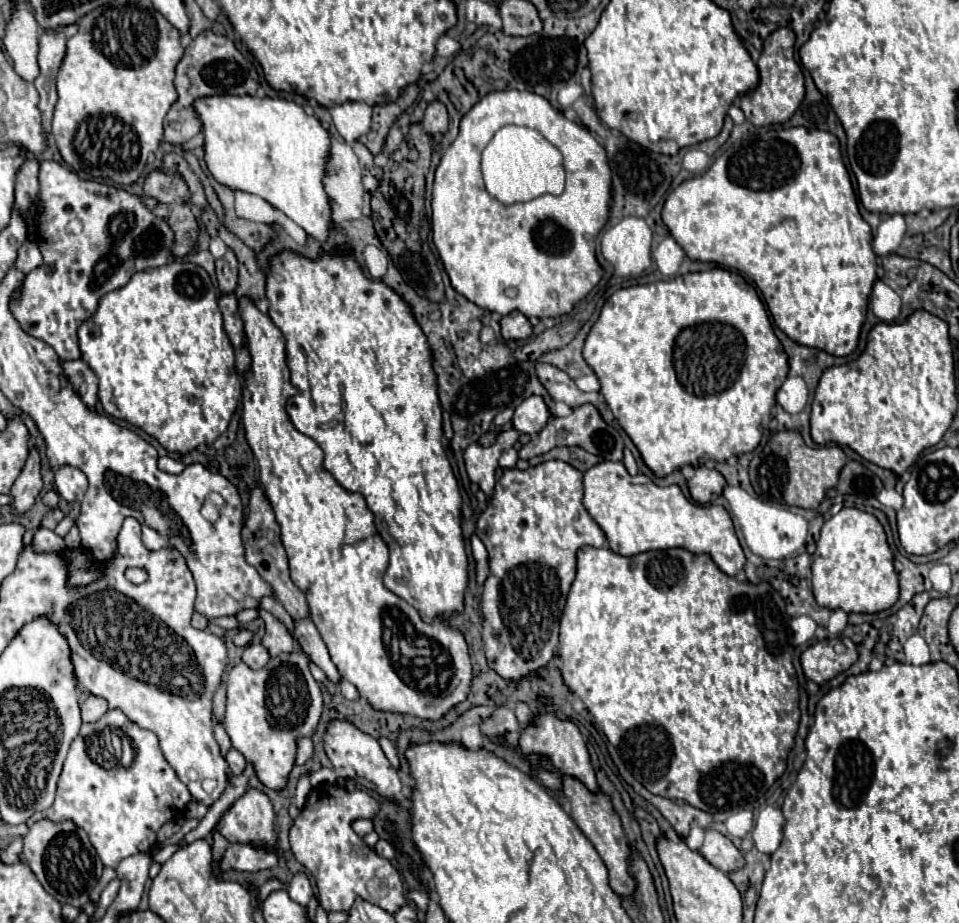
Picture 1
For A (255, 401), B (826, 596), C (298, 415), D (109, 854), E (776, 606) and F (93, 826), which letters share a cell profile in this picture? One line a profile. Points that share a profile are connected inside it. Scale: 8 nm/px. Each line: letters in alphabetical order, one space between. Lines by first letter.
A
B
C
D F
E

